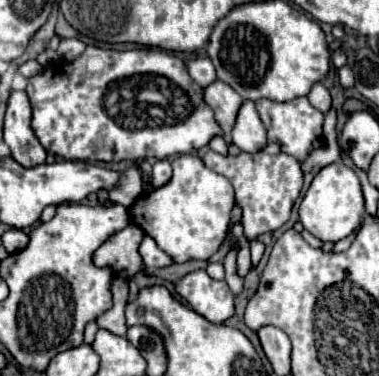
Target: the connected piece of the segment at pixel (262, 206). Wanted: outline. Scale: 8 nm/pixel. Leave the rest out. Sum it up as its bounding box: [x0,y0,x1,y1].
[203,150,303,240]

